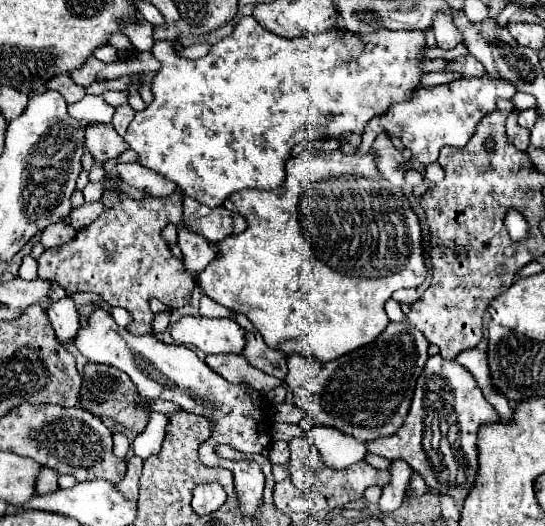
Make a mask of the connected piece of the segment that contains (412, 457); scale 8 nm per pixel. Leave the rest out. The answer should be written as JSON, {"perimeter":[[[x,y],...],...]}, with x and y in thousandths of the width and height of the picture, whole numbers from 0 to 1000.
{"perimeter":[[[809,675],[787,679],[765,721],[758,762],[739,808],[725,827],[673,842],[673,857],[706,873],[743,873],[761,899],[780,911],[787,930],[828,941],[850,956],[872,922],[875,876],[875,819],[890,804],[916,804],[919,793],[890,762],[868,713],[835,686],[817,686]]]}

